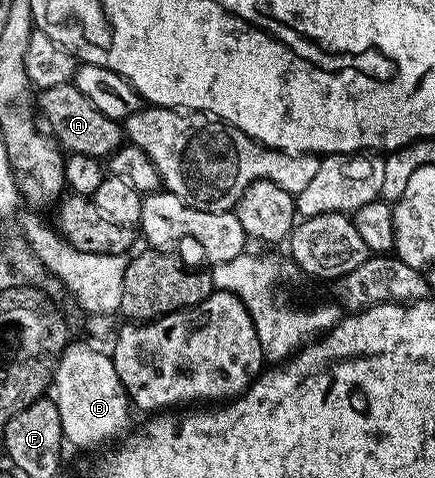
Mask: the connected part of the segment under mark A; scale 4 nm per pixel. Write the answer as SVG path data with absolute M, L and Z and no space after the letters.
M73 82L56 85L52 89L41 92L37 96L36 107L40 112L41 122L43 119L47 123L45 126L48 128L49 134L63 152L105 160L115 149L123 146L123 124L119 120L100 113L100 110L96 109L96 106L80 93Z

